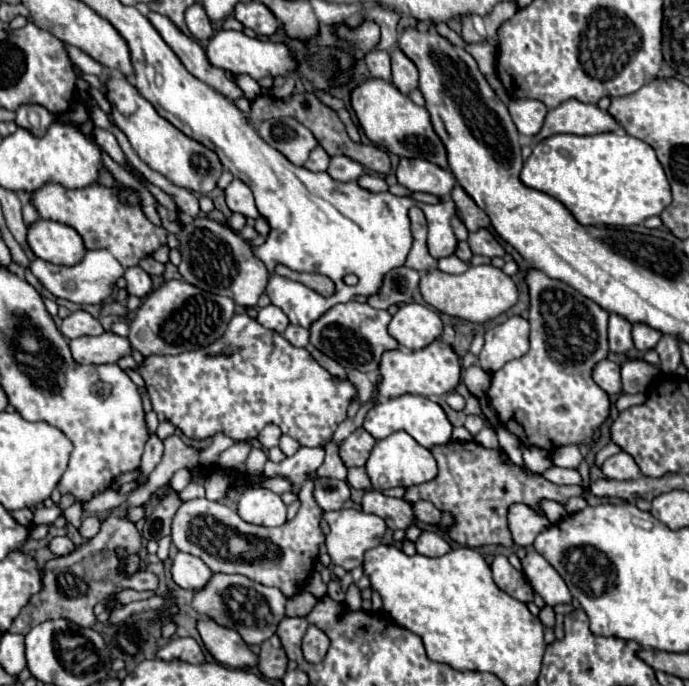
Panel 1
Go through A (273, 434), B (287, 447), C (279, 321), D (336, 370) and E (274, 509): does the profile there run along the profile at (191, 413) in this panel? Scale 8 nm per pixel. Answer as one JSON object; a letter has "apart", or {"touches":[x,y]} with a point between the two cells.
{"A":{"touches":[272,424]},"B":{"touches":[292,438]},"C":{"touches":[267,328]},"D":{"touches":[324,368]},"E":"apart"}

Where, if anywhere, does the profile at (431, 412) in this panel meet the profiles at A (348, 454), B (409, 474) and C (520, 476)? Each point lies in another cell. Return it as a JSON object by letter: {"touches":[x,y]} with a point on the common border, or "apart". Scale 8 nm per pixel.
{"A":{"touches":[369,433]},"B":{"touches":[408,434]},"C":{"touches":[440,444]}}

